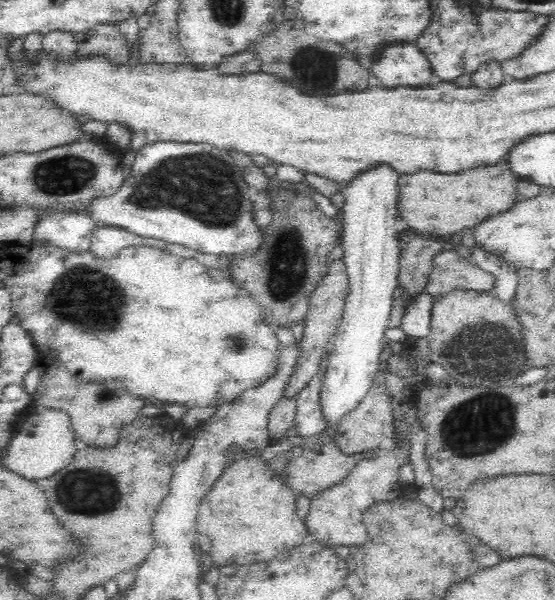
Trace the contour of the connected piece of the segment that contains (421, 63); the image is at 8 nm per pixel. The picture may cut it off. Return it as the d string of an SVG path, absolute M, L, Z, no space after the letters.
M394 45L382 53L382 59L371 65L384 89L426 89L437 80L428 56L415 45Z

